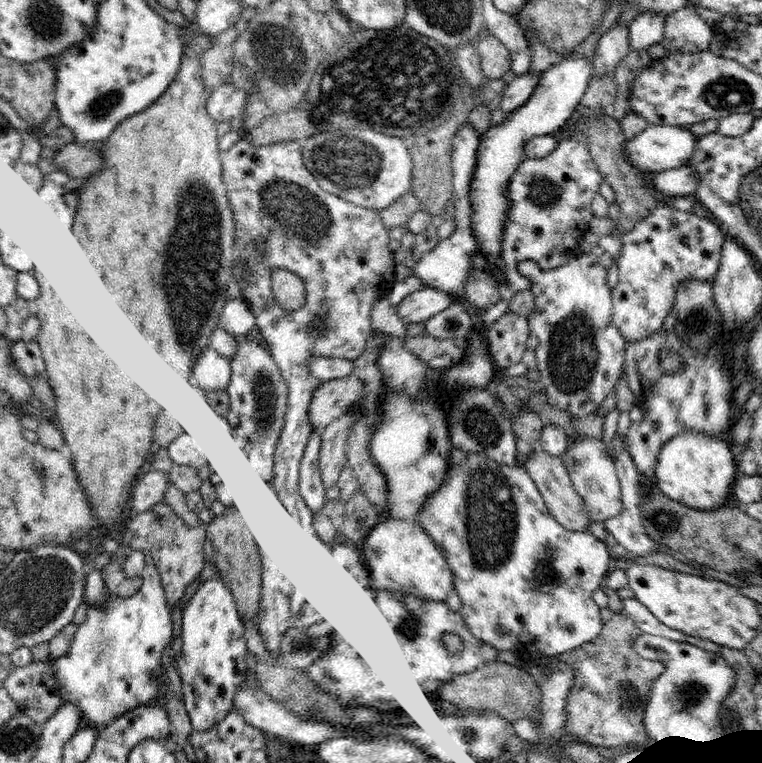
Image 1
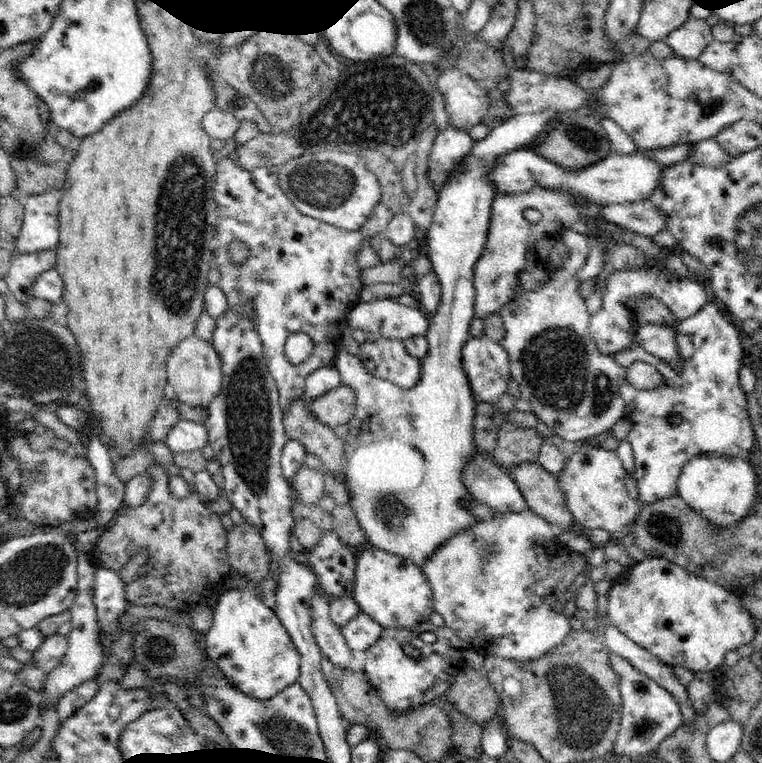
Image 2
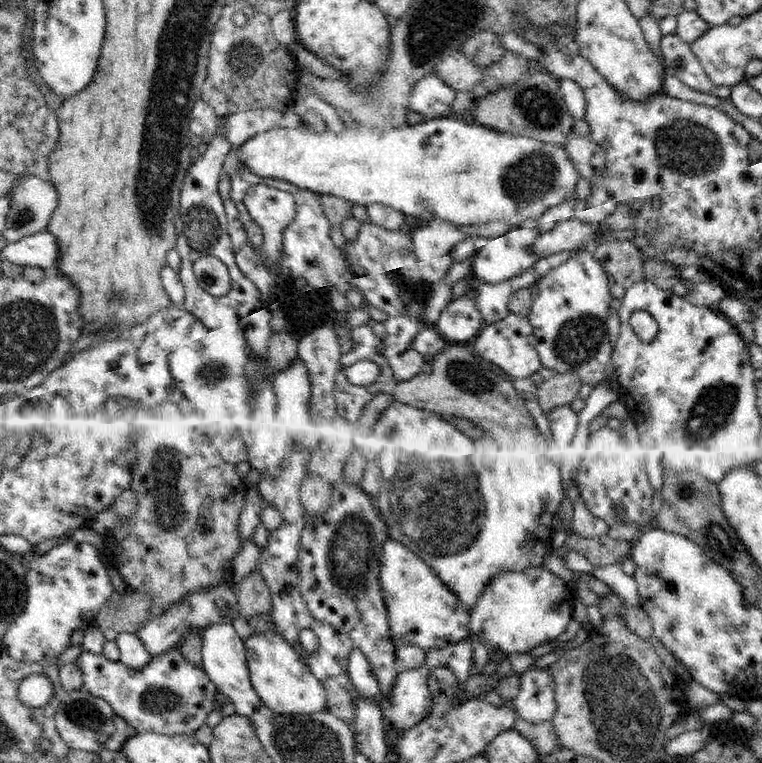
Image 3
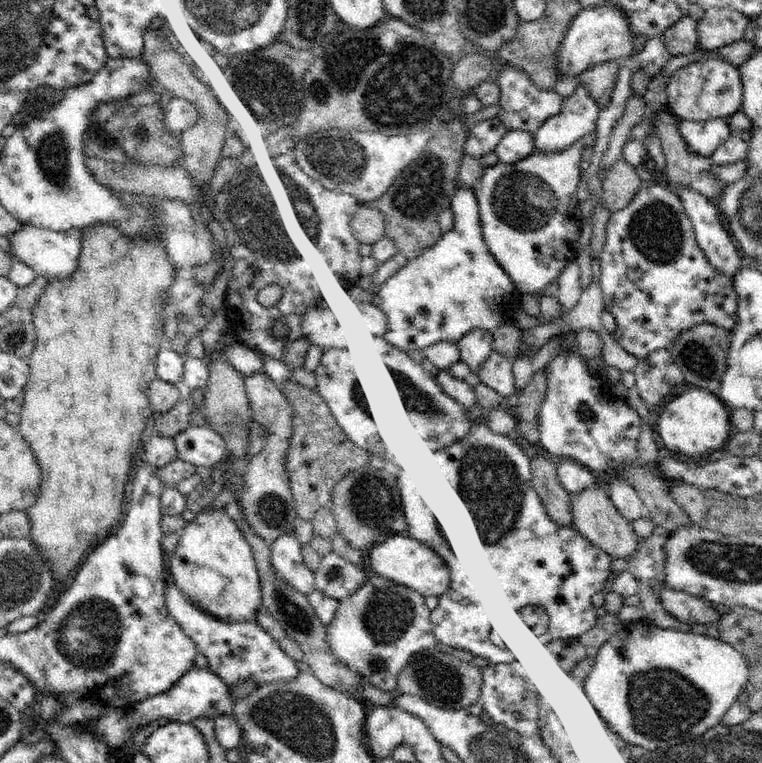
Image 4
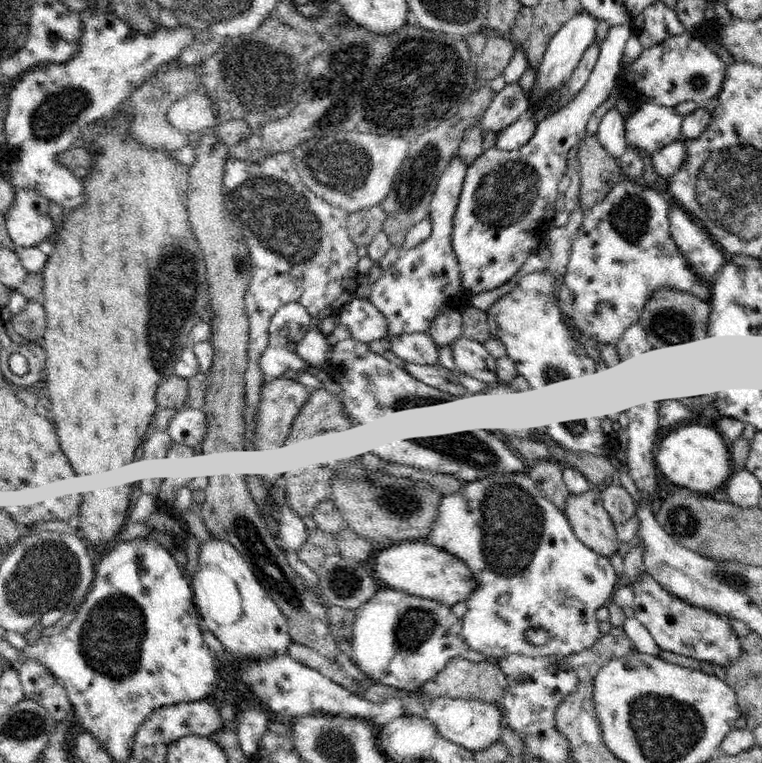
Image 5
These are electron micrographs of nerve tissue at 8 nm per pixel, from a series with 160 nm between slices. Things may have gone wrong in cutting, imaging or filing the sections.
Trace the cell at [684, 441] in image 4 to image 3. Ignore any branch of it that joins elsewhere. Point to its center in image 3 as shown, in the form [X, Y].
[761, 513]

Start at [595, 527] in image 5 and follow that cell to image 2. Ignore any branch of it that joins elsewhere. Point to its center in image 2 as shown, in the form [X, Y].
[541, 490]

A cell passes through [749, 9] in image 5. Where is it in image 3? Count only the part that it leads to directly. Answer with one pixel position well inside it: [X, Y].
[718, 1]

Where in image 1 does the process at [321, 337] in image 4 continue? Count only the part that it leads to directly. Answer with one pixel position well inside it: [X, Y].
[419, 307]

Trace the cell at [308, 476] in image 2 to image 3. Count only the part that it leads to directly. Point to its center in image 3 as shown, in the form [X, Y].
[329, 461]

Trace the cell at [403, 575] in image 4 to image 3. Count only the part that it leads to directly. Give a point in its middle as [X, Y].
[420, 610]

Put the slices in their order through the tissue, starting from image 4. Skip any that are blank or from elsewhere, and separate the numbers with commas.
4, 5, 1, 2, 3

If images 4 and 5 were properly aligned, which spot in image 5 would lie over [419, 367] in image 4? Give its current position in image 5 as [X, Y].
[400, 367]

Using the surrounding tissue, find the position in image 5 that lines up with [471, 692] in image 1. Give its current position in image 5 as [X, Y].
[460, 690]

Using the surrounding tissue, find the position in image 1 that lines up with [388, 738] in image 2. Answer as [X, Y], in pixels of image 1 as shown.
[366, 754]

